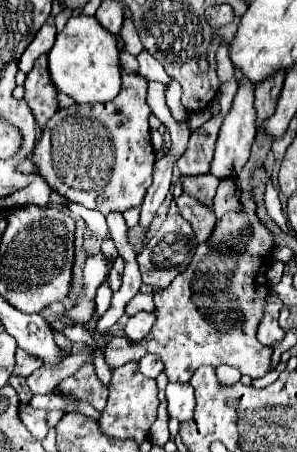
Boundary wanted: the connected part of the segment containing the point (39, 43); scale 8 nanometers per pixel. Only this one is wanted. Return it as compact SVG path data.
M48 18L44 22L44 26L38 30L36 38L32 40L32 44L26 48L26 52L22 54L20 62L18 62L18 68L22 72L28 72L34 64L34 60L42 54L48 54L50 48L54 46L54 40L56 40L56 26L54 26L54 18Z

